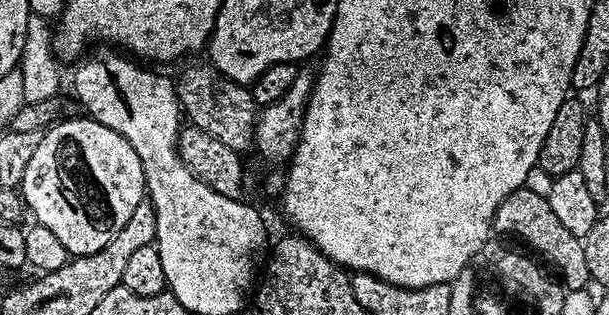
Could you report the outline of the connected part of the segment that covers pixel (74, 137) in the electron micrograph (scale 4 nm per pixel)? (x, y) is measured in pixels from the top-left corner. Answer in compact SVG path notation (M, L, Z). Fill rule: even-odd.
M79 115L68 121L59 121L58 124L51 126L42 133L40 147L36 147L36 152L32 154L32 159L28 159L28 168L24 170L24 179L20 186L20 192L25 208L29 212L30 209L34 212L33 220L37 224L48 227L48 231L55 233L56 239L60 239L60 243L64 243L66 252L70 257L92 255L92 251L100 251L100 247L105 247L107 243L112 243L112 239L116 239L116 235L120 235L124 223L128 223L128 219L132 219L132 211L136 211L136 207L143 204L144 198L147 196L144 167L142 166L140 155L136 155L136 151L132 151L132 143L128 143L128 139L124 139L124 135L112 131L112 127L104 127L104 123L94 120L89 115Z

